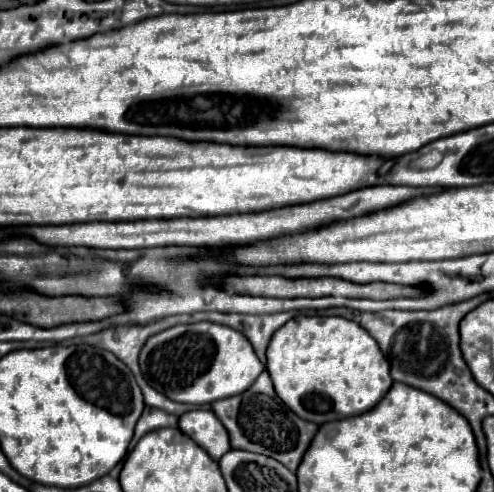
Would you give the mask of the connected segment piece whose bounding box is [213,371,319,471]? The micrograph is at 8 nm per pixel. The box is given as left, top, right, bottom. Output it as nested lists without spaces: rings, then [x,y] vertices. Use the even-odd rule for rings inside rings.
[[[263,371],[257,381],[241,395],[219,399],[213,403],[213,411],[219,417],[219,421],[229,431],[231,447],[233,449],[245,449],[261,455],[269,455],[289,467],[291,471],[297,471],[303,453],[307,451],[313,435],[317,433],[317,425],[299,419],[275,393],[271,377],[267,371]]]

